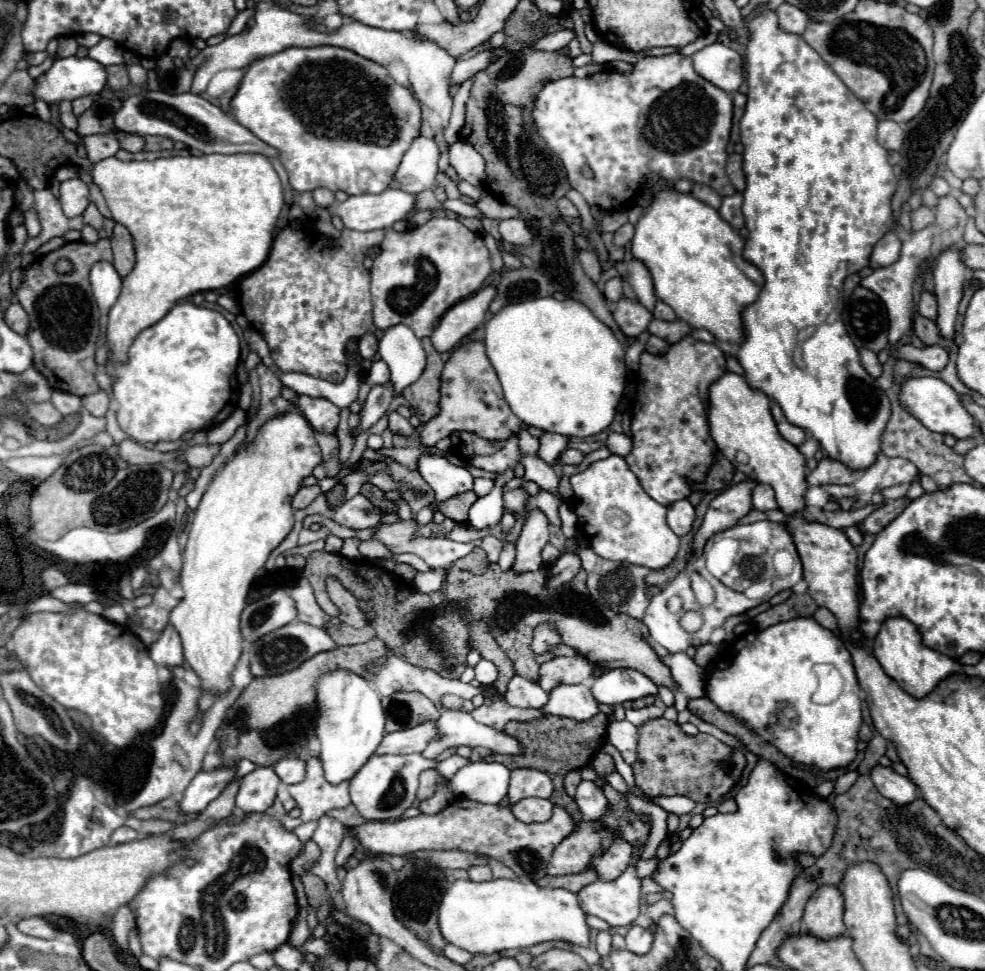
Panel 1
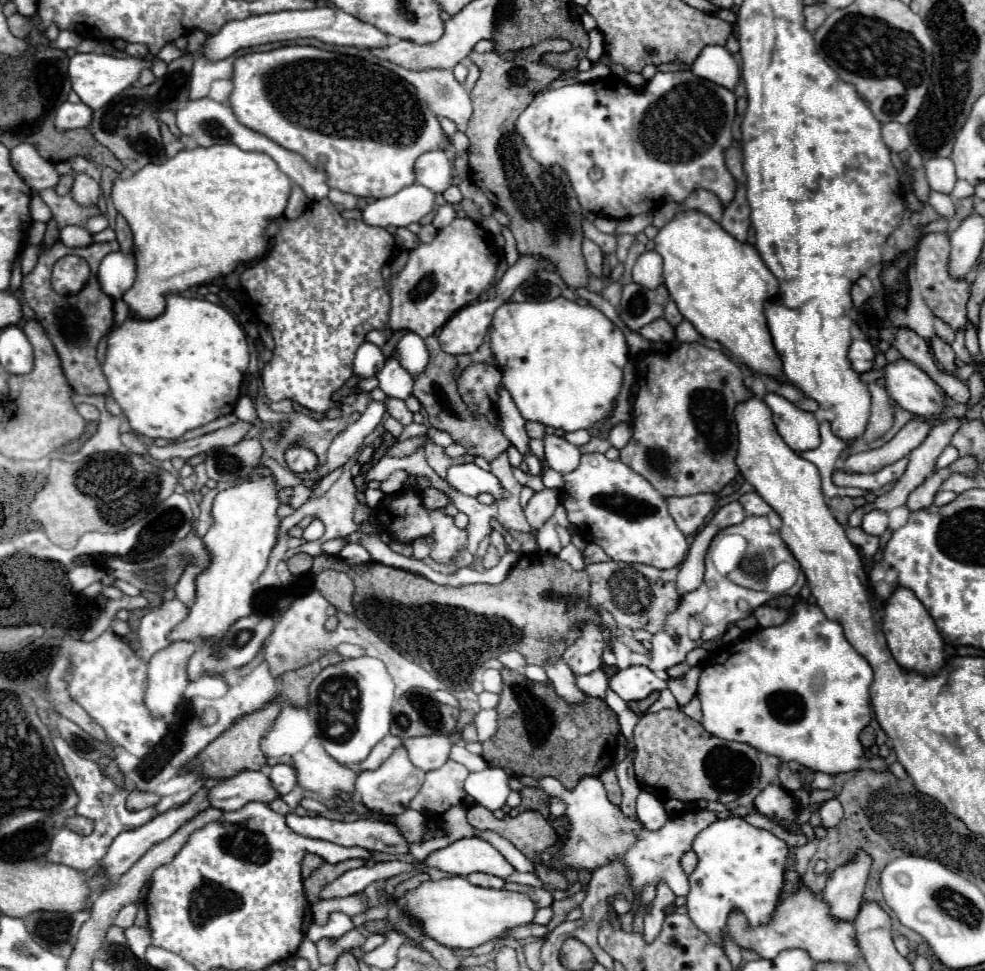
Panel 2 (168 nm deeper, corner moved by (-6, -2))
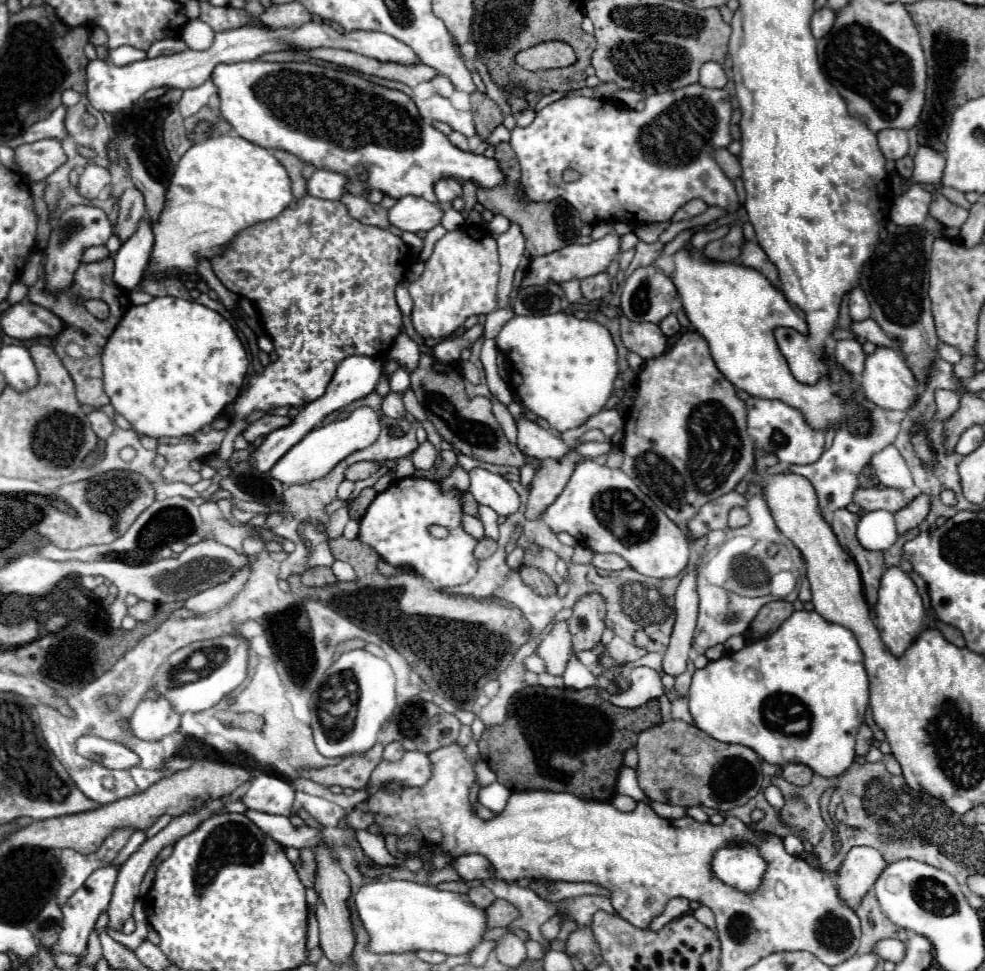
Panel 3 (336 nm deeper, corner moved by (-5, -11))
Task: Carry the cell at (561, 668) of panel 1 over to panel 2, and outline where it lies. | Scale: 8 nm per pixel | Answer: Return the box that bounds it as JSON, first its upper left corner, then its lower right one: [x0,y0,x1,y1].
[564,621,606,675]

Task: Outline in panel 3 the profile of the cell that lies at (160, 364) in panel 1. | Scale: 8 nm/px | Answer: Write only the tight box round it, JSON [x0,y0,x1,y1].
[103,296,249,438]

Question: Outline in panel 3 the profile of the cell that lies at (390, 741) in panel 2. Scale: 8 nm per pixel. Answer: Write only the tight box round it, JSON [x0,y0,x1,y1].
[297,744,383,790]

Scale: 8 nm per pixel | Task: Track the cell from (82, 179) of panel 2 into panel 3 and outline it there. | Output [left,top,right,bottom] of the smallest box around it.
[77,164,111,200]

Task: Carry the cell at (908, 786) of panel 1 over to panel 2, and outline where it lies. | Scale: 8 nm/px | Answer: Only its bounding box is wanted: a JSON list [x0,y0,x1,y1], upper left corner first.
[696,603,888,775]

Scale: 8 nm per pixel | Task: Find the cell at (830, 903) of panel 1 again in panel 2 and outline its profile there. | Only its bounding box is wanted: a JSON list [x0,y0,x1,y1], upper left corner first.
[822,849,872,921]

